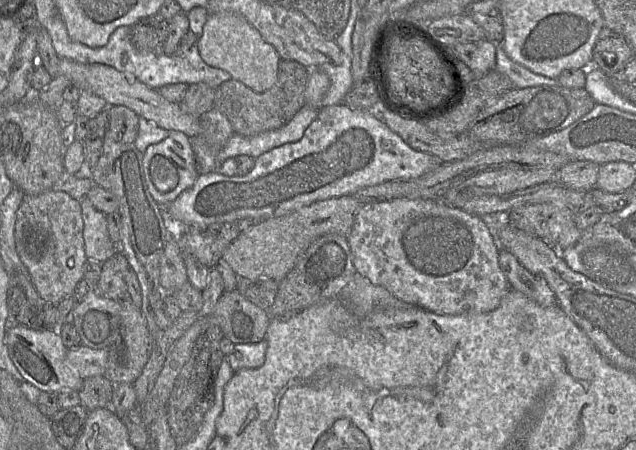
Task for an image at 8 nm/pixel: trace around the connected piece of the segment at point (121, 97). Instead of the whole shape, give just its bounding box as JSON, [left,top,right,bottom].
[58,58,201,138]

